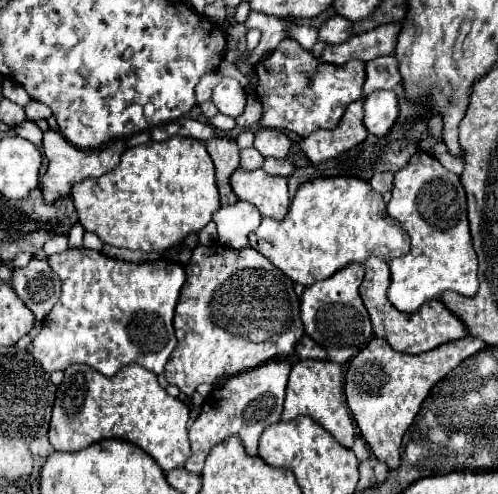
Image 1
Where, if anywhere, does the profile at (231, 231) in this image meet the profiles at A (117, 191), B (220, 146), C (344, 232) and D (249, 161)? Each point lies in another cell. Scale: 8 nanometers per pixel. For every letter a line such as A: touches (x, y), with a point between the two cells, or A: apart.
A: touches (215, 212)
B: touches (229, 204)
C: touches (251, 232)
D: apart

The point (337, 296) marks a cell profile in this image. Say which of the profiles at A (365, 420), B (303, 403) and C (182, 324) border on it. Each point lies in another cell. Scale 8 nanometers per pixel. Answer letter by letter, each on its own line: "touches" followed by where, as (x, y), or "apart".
A: touches (360, 350)
B: touches (332, 361)
C: touches (299, 316)

